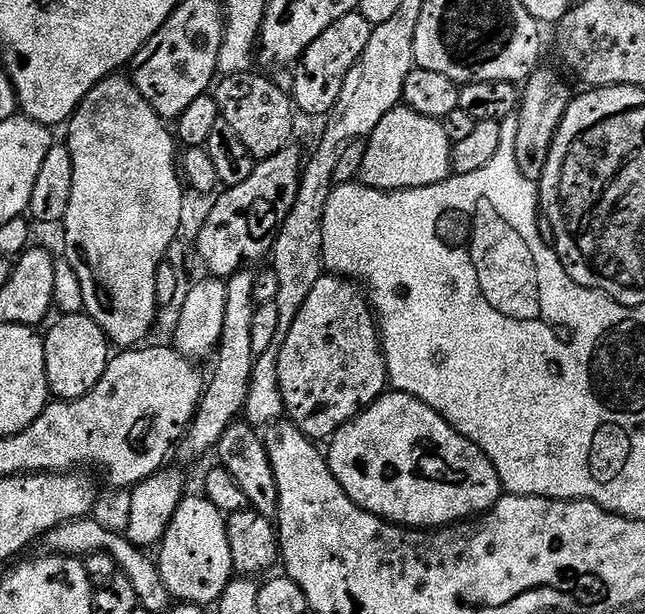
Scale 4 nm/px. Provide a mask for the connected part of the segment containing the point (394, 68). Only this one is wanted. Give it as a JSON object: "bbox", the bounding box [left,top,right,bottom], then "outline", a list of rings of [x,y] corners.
{"bbox":[302,14,418,193],"outline":[[[399,14],[388,22],[373,27],[366,50],[352,67],[350,74],[346,74],[346,82],[342,82],[342,94],[338,94],[338,102],[326,120],[328,129],[325,130],[312,161],[309,164],[307,161],[303,169],[302,184],[305,189],[313,188],[314,191],[323,193],[333,183],[332,175],[340,160],[340,148],[346,147],[351,140],[363,141],[371,136],[378,122],[382,122],[382,118],[386,118],[386,114],[390,114],[390,110],[397,108],[403,101],[406,78],[414,67],[412,51],[417,26],[418,15]]]}

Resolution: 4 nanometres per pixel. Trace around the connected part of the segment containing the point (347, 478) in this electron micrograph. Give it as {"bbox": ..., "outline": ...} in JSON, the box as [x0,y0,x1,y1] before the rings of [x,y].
{"bbox":[329,391,502,530],"outline":[[[385,391],[370,407],[343,424],[330,437],[329,444],[329,469],[348,497],[362,510],[409,530],[439,530],[479,517],[493,508],[502,495],[502,485],[490,458],[474,442],[459,436],[430,406],[405,392]]]}

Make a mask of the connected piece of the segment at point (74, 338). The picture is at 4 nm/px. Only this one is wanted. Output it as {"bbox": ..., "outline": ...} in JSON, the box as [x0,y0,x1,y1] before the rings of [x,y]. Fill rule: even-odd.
{"bbox":[43,314,110,401],"outline":[[[87,314],[64,316],[43,337],[49,393],[57,401],[77,400],[102,378],[110,359],[110,341]]]}

